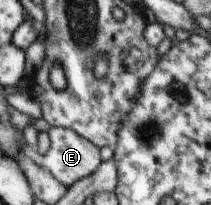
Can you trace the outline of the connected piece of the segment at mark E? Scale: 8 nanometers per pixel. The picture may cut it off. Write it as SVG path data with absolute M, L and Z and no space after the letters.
M50 127L47 132L51 144L46 155L39 154L36 148L25 143L23 132L20 130L18 137L20 140L22 138L22 142L20 142L21 151L34 163L46 167L56 177L56 180L67 189L75 182L90 176L100 166L102 162L102 159L100 159L100 149L92 141L64 127Z

